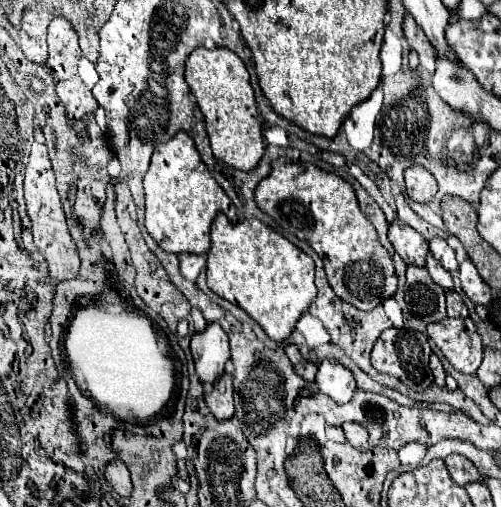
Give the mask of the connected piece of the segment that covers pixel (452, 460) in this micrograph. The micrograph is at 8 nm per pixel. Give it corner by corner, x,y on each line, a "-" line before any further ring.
450,455
444,459
446,463
446,469
450,473
450,479
456,483
456,485
466,485
466,483
472,483
472,481
478,481
478,471
474,469
474,465
470,461
466,461
466,457
462,455

